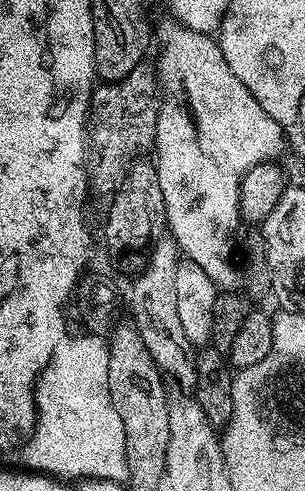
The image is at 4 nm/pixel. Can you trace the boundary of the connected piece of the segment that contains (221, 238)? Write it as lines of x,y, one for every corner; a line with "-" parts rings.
172,21
161,31
161,56
155,62
155,70
163,92
163,106
157,122
157,141
155,144
155,164
157,167
160,188
163,191
163,201
166,202
166,224
168,234
177,242
177,250
182,256
197,262
204,271
211,277
218,288
232,288
233,282
238,282
239,271
229,264
229,258
233,255
233,234
237,231
237,226
242,226
241,217
241,182
245,179
245,175
255,164
266,161
273,161
282,154
281,146
285,143
285,135
282,124
276,123
271,116
263,109
263,105
259,105
259,101
255,101
255,97
247,89
247,85
243,85
243,81
239,81
239,77
235,77
235,73
231,69
231,65
227,63
227,57
223,53
220,42
212,34
204,31
193,31
190,27
186,27
180,21

